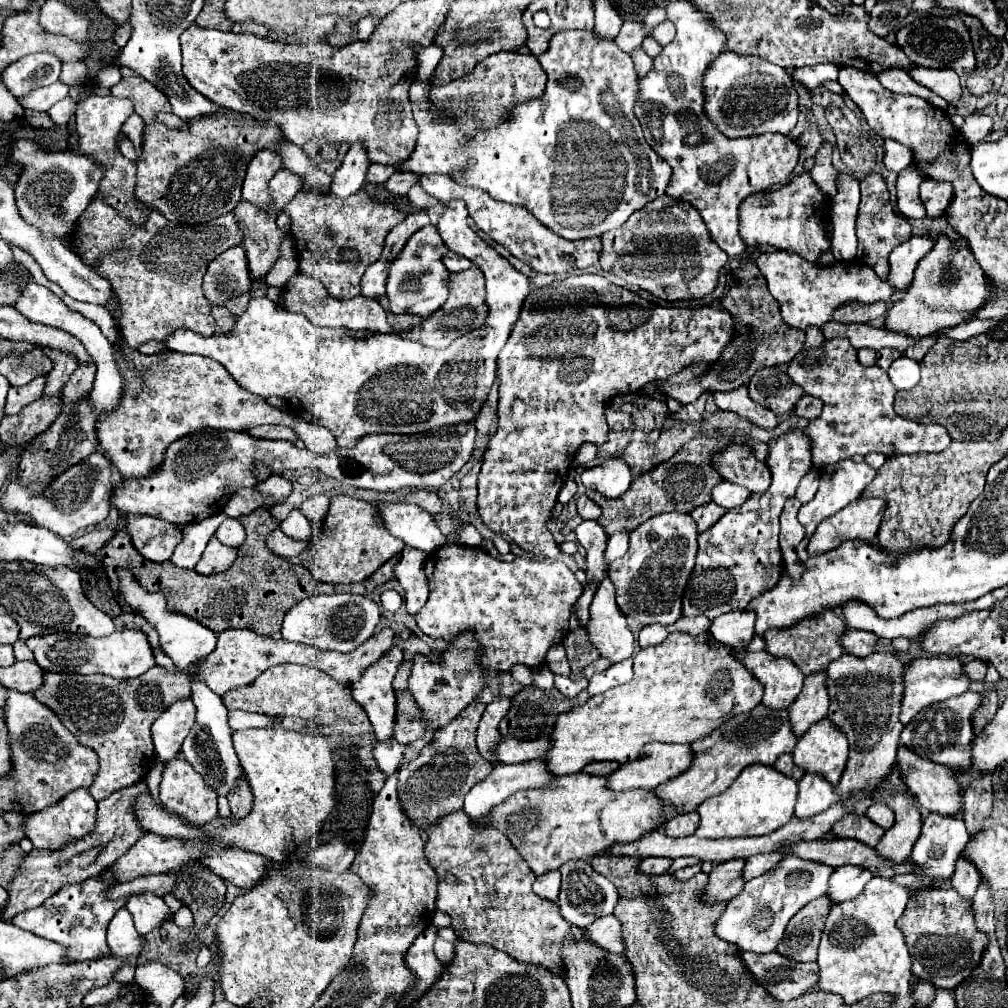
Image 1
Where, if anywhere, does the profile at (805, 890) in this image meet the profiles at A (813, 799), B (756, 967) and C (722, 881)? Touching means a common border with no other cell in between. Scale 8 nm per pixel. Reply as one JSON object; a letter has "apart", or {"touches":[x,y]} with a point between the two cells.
{"A":"apart","B":{"touches":[757,953]},"C":{"touches":[737,894]}}

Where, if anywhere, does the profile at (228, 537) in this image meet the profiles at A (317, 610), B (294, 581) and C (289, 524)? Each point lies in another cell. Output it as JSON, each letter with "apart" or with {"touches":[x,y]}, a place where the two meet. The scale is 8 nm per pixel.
{"A":"apart","B":{"touches":[244,530]},"C":"apart"}

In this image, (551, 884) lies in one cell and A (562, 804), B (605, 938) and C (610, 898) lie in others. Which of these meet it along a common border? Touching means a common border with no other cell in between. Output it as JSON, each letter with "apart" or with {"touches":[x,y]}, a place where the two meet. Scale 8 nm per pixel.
{"A":{"touches":[547,871]},"B":"apart","C":{"touches":[560,885]}}

